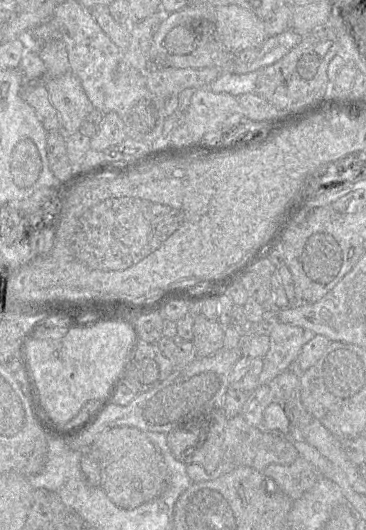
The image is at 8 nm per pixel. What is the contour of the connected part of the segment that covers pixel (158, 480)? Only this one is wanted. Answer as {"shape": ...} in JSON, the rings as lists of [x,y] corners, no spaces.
{"shape":[[[114,427],[98,435],[87,450],[98,462],[101,486],[108,498],[125,510],[135,509],[160,497],[169,486],[169,470],[157,445],[135,427]]]}

